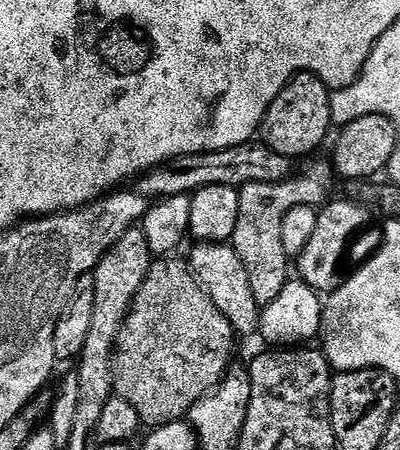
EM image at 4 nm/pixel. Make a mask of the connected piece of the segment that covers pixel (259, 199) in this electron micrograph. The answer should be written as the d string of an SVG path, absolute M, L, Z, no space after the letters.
M325 162L310 165L304 176L293 174L282 182L254 182L240 189L238 226L230 243L250 274L254 298L261 306L274 302L290 281L290 258L286 254L286 246L282 246L282 222L286 214L306 203L313 206L329 203L328 191L335 186L336 180L338 181L338 176L333 165Z

